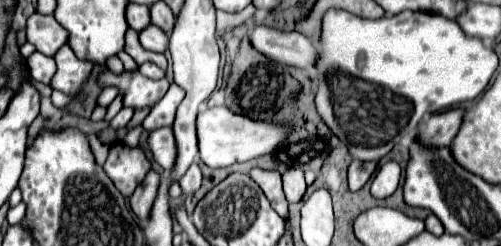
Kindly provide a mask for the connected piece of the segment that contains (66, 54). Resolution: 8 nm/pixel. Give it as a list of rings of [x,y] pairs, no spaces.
[[[64,44],[60,52],[54,54],[54,60],[56,60],[56,72],[50,80],[50,86],[76,98],[78,88],[88,80],[92,72],[92,62],[76,58],[76,54],[72,52],[72,48],[68,48],[68,44]]]

